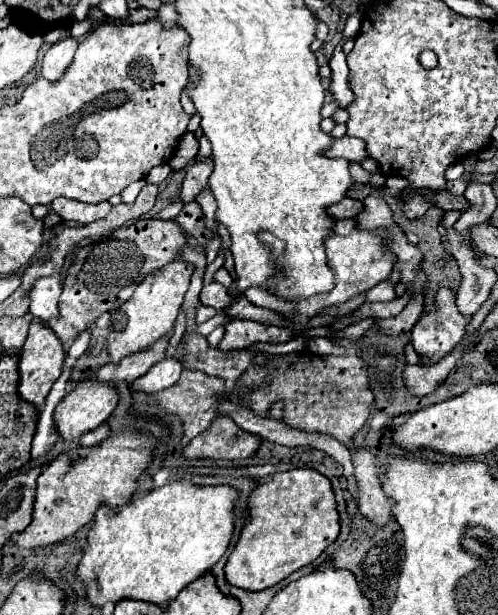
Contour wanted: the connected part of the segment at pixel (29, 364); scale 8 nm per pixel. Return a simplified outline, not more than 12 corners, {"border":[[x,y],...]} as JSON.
{"border":[[40,319],[18,359],[18,393],[40,409],[62,373],[64,343]]}

